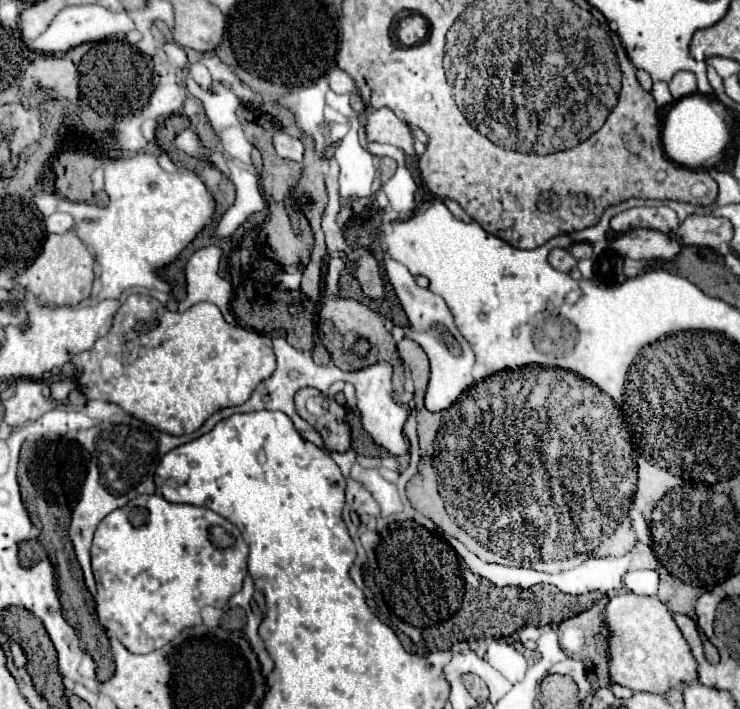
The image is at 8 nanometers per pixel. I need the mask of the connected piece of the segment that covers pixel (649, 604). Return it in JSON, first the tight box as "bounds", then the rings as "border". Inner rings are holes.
{"bounds":[603,593,697,693],"border":[[[635,593],[611,597],[603,613],[603,625],[609,629],[607,657],[611,683],[619,683],[633,691],[667,693],[675,685],[697,679],[691,649],[687,649],[671,611],[657,597],[639,597]]]}

